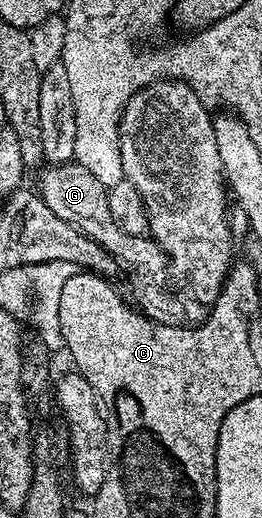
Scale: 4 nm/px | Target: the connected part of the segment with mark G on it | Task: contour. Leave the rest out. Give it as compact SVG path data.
M51 164L46 168L48 170L40 176L39 186L37 185L38 193L42 195L45 204L62 220L73 224L82 234L101 244L101 248L105 248L105 252L109 252L109 256L114 258L122 269L124 266L132 274L131 286L135 289L136 298L134 301L145 317L166 326L199 325L205 317L204 303L194 300L182 302L159 283L163 266L168 265L167 255L150 237L129 235L123 231L110 211L108 187L99 182L93 172L78 164Z

